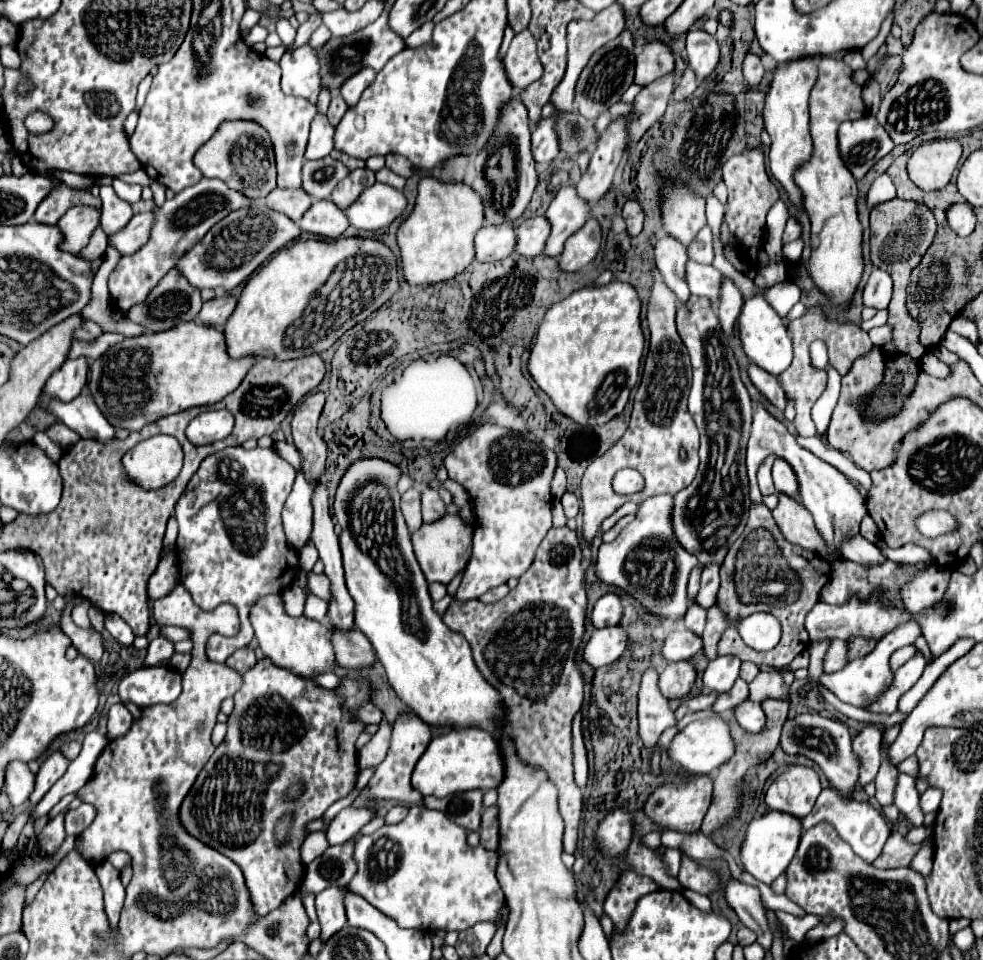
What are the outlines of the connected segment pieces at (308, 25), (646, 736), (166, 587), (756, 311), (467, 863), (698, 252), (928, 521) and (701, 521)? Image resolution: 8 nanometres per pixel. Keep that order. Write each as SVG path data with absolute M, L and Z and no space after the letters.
M312 15L306 23L302 23L302 25L298 27L298 31L296 31L296 39L294 39L294 43L286 47L286 53L294 51L294 49L298 49L298 47L302 47L302 45L308 45L310 35L314 33L314 29L316 29L318 25L320 25L320 17L318 17L318 15Z
M648 669L642 675L638 691L638 723L640 739L644 741L646 749L652 749L652 739L658 739L664 729L676 727L678 723L674 711L668 705L668 699L660 693L656 669Z
M164 549L162 559L148 581L150 601L164 597L178 581L180 581L180 571L178 571L178 563L176 563L176 553L172 549Z
M756 295L744 303L744 309L738 317L738 325L740 325L740 339L744 345L744 351L756 365L760 365L764 371L770 371L772 375L780 375L790 367L790 363L792 363L792 339L788 337L784 321L764 301L764 297Z
M412 805L410 811L408 811L408 815L400 823L396 823L396 825L384 825L378 831L374 831L372 835L362 835L356 841L356 847L354 847L354 861L358 865L358 871L352 877L352 881L346 885L346 889L350 893L354 893L354 895L364 897L370 905L374 905L384 915L396 919L400 923L400 927L414 927L414 929L420 929L420 931L436 931L436 929L464 931L464 929L472 927L472 925L476 925L478 921L496 921L498 919L498 909L504 905L504 893L502 893L500 883L496 879L498 853L496 851L486 851L480 845L478 847L470 847L466 843L466 829L464 827L458 827L456 823L452 823L452 819L448 819L442 811L432 811L432 809L426 809L424 805Z
M704 227L692 241L692 245L688 247L688 257L696 263L712 263L712 235L708 227Z
M926 511L916 519L916 529L924 537L938 537L944 533L952 533L958 527L956 517L946 511Z
M694 295L688 301L688 307L680 307L676 315L678 333L690 353L692 367L694 367L694 381L692 391L688 397L688 409L690 415L696 421L696 427L700 431L700 469L694 481L674 495L674 507L672 507L672 531L674 539L680 543L682 549L692 553L698 563L702 565L708 561L722 563L730 545L742 535L744 525L748 521L750 511L750 499L748 499L748 477L746 477L746 463L744 463L744 451L750 435L750 423L752 423L752 399L740 379L738 361L734 357L734 351L728 345L728 337L722 333L718 317L714 315L708 299L696 299Z

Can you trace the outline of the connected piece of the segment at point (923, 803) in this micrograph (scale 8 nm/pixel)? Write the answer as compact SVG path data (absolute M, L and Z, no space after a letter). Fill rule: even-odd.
M926 789L926 793L920 797L920 809L922 809L922 813L928 815L930 811L936 811L938 805L940 805L940 791Z

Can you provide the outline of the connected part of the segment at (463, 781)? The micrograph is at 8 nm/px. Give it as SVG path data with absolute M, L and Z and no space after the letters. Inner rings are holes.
M462 727L462 729L452 729L430 741L430 745L426 747L426 751L422 753L422 757L414 767L412 785L422 795L444 797L468 789L498 787L504 775L506 775L504 755L498 739L492 737L488 731L476 727Z

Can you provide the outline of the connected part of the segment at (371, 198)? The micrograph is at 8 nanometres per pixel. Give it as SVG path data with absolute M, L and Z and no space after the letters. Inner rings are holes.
M376 181L346 209L346 215L356 229L374 231L398 219L406 211L406 205L408 201L402 191Z

